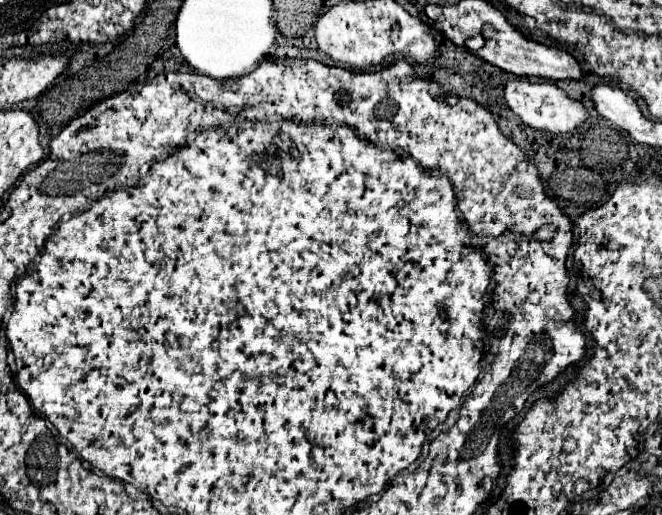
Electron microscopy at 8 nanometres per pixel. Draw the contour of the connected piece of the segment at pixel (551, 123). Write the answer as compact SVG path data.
M513 79L505 83L503 97L509 105L509 109L529 127L545 129L551 133L567 133L581 126L581 123L589 117L581 101L567 99L567 93L551 83L531 83L527 79Z

